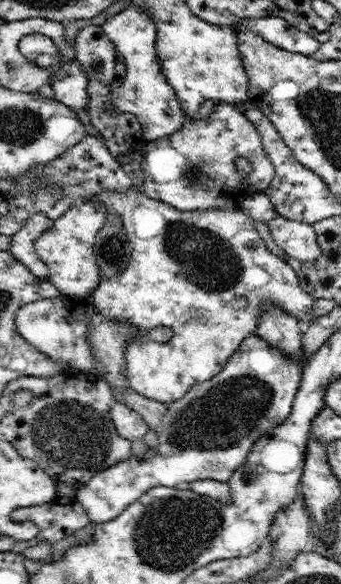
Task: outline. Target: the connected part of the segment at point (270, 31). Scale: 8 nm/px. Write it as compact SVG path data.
M267 16L265 18L253 18L253 20L243 20L233 25L236 31L239 29L251 29L259 33L261 37L269 41L271 45L288 50L292 53L313 55L321 46L321 43L313 38L311 34L296 29L284 18Z

